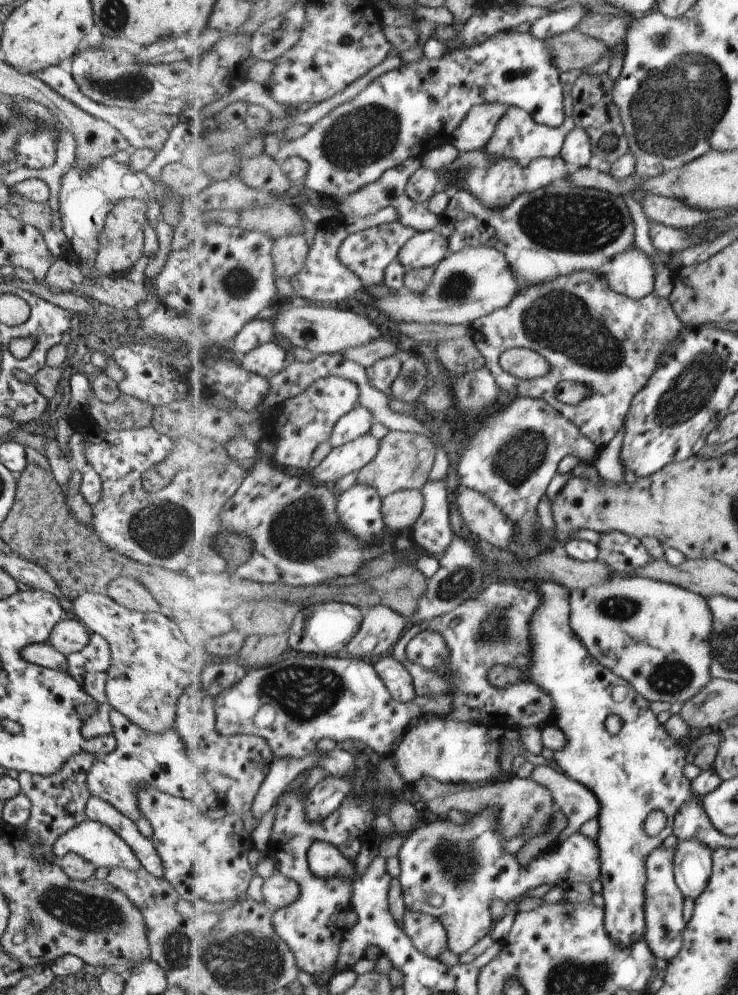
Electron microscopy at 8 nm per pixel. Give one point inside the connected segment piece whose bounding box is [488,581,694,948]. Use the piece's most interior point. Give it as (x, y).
(638, 771)

